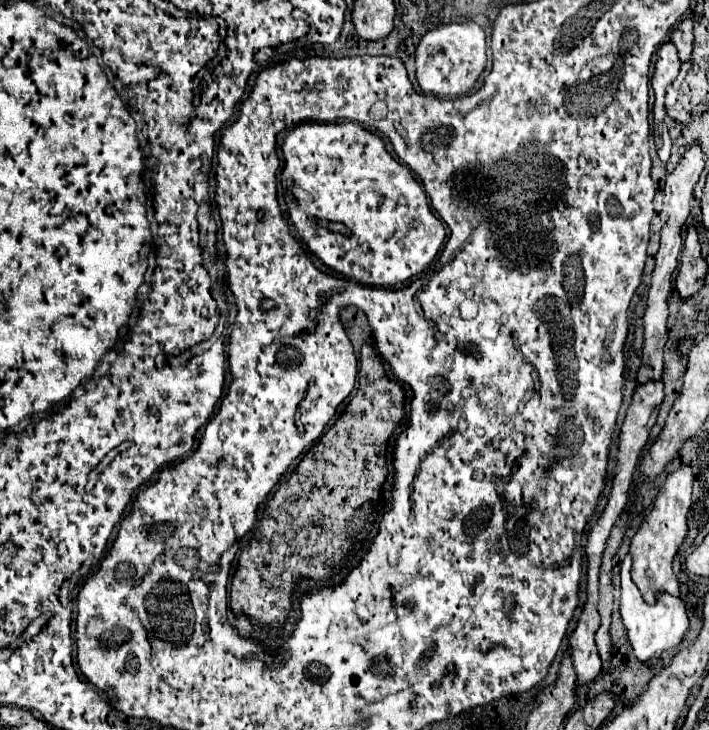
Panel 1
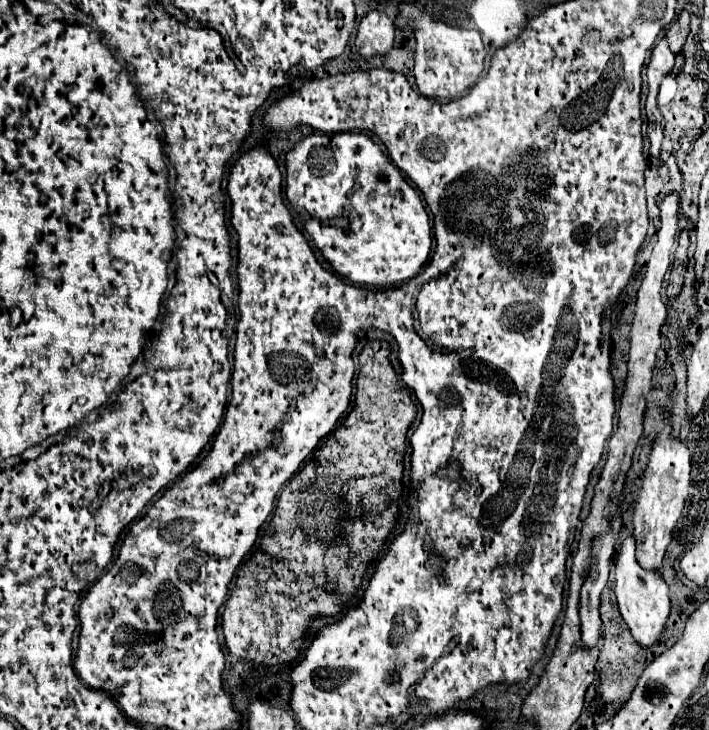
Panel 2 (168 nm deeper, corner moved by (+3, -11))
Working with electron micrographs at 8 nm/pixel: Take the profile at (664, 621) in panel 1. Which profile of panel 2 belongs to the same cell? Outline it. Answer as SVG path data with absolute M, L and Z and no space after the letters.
M629 535L617 553L615 559L615 597L617 605L621 611L623 621L631 629L631 635L637 639L639 645L651 647L657 643L665 631L665 623L669 617L669 595L667 595L667 585L661 577L659 571L645 571L637 561L635 561L635 539Z

